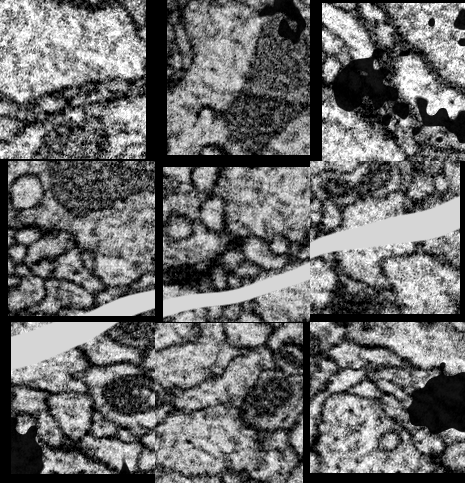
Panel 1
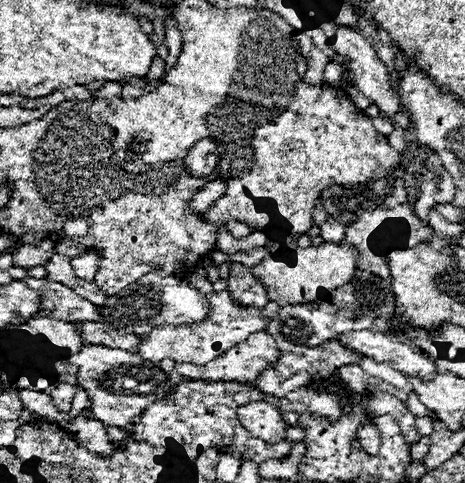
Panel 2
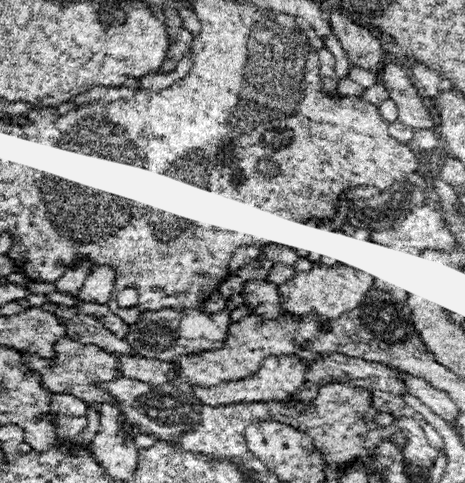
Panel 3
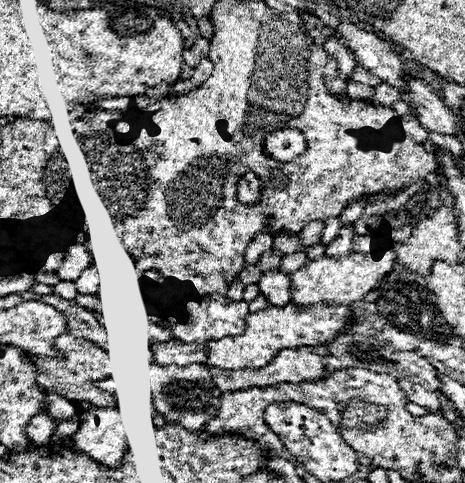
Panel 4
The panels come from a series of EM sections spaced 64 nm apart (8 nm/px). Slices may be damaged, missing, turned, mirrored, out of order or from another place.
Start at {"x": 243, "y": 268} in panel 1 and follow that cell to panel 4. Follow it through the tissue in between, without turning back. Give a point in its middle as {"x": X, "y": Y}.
{"x": 292, "y": 263}

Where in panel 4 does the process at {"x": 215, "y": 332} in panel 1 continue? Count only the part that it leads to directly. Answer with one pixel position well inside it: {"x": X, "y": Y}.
{"x": 263, "y": 333}

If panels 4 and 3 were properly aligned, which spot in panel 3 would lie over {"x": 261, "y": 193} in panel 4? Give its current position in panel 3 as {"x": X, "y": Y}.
{"x": 253, "y": 184}

